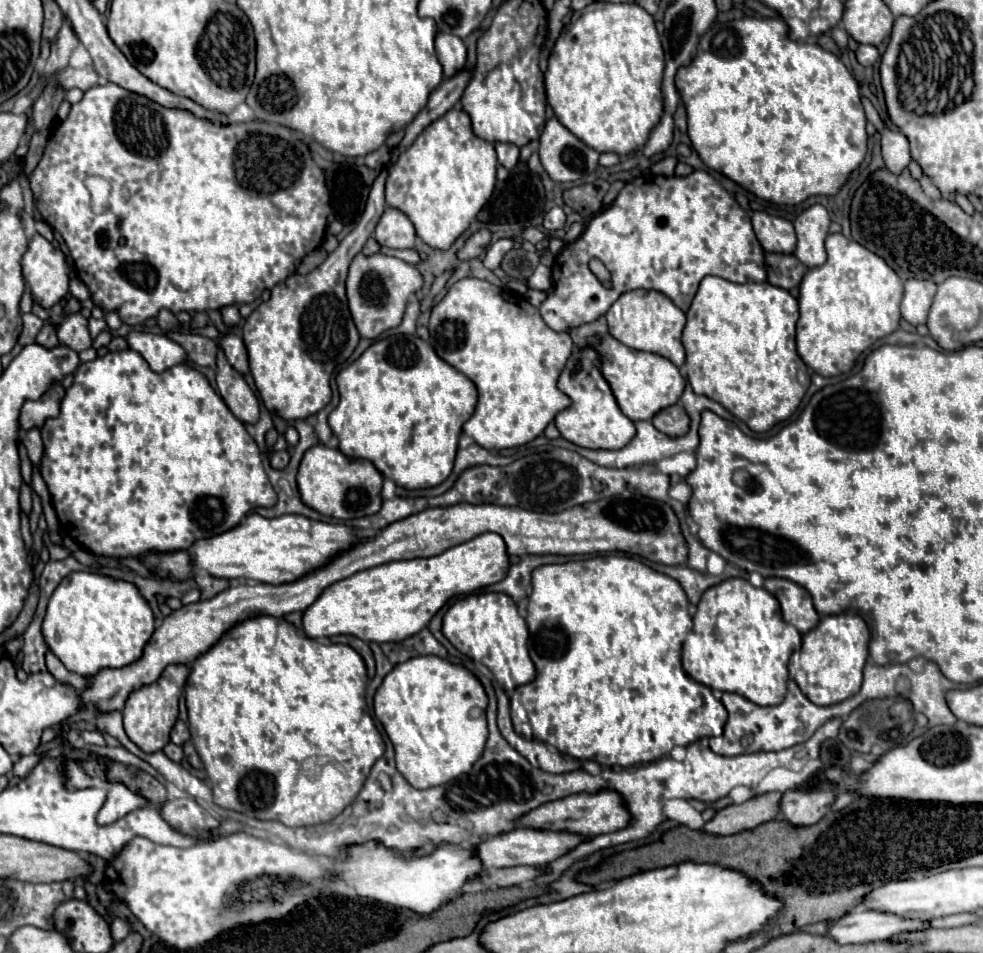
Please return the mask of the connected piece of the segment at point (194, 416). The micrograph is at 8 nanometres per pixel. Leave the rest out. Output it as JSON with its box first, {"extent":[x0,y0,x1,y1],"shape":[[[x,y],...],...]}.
{"extent":[40,350,276,558],"shape":[[[134,350],[122,352],[108,352],[92,362],[80,364],[74,374],[74,384],[66,390],[66,396],[60,406],[60,414],[56,418],[46,420],[42,428],[44,440],[44,460],[40,466],[42,478],[52,494],[52,502],[60,520],[60,528],[84,544],[94,554],[112,556],[112,558],[138,558],[148,550],[156,552],[172,552],[172,550],[186,550],[190,548],[192,540],[210,538],[234,528],[244,516],[248,516],[256,508],[270,508],[276,504],[276,492],[262,468],[260,452],[252,436],[246,432],[242,422],[228,410],[224,400],[212,390],[208,380],[194,368],[186,364],[172,366],[164,372],[152,372],[144,358]]]}

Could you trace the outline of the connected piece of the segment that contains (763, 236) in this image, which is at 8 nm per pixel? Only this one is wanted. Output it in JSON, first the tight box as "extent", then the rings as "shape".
{"extent":[752,212,796,254],"shape":[[[754,212],[752,226],[754,226],[756,238],[760,240],[766,252],[778,252],[778,254],[794,252],[796,234],[794,234],[792,222],[778,216],[770,216],[766,212]]]}

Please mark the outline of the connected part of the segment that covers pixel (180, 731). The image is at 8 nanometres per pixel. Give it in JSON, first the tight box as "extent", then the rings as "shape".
{"extent":[170,720,190,746],"shape":[[[178,720],[178,722],[174,724],[174,728],[172,728],[170,738],[172,738],[172,742],[174,742],[174,744],[178,744],[178,746],[182,746],[184,742],[188,742],[188,740],[190,740],[190,734],[188,734],[188,736],[184,736],[184,728],[186,728],[186,724],[184,724],[182,720]]]}

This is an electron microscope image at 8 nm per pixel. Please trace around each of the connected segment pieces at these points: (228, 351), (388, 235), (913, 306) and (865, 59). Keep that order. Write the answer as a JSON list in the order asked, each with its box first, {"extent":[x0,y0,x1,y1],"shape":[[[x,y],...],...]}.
[{"extent":[220,336,250,374],"shape":[[[224,336],[220,340],[220,346],[222,346],[222,350],[224,350],[224,354],[234,370],[238,370],[240,374],[250,372],[248,354],[246,354],[246,348],[244,348],[244,342],[240,336]]]},{"extent":[374,206,416,248],"shape":[[[388,206],[376,224],[374,238],[388,248],[414,248],[416,230],[404,212]]]},{"extent":[902,280,936,324],"shape":[[[908,280],[904,284],[902,318],[910,324],[926,324],[932,300],[936,296],[936,284],[932,280]]]},{"extent":[856,44,878,66],"shape":[[[860,44],[858,50],[856,50],[856,58],[862,66],[872,66],[876,60],[878,60],[878,50],[874,46],[866,46],[866,44]]]}]

